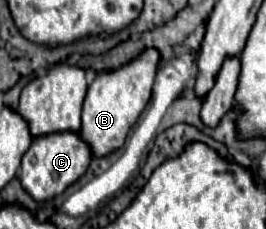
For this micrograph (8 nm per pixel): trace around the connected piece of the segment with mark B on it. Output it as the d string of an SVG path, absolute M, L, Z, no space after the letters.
M145 48L137 58L129 60L117 70L103 70L89 84L85 104L83 104L83 124L81 136L91 146L95 156L105 156L125 144L125 138L145 106L151 100L151 90L155 82L155 72L159 66L159 50Z

